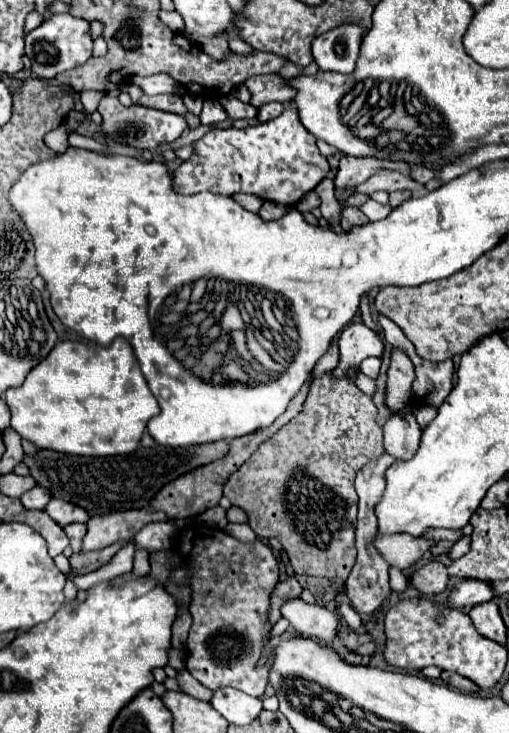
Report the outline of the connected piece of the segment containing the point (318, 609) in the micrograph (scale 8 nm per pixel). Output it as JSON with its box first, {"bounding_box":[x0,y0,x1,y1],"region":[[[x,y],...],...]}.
{"bounding_box":[280,597,338,643],"region":[[[288,597],[280,611],[282,617],[290,621],[290,627],[298,629],[302,635],[316,637],[322,643],[332,643],[336,637],[338,617],[320,603],[308,605],[300,597]]]}

